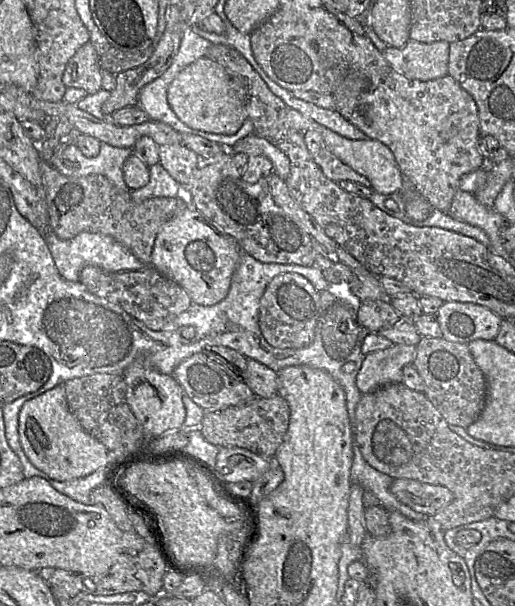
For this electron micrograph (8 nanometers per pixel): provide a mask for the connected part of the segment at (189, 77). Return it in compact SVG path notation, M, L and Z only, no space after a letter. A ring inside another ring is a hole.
M207 57L197 60L179 73L169 86L167 99L183 123L204 132L234 135L249 118L249 100L243 81Z

